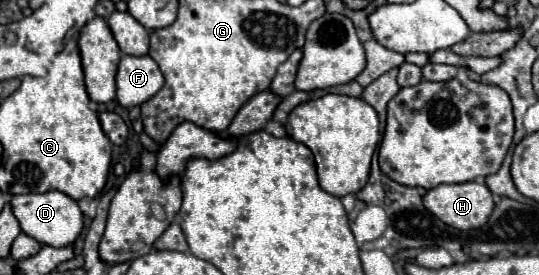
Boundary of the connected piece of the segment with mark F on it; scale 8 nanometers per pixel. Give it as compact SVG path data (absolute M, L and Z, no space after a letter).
M124 55L120 59L118 75L116 75L116 99L122 107L142 105L150 97L154 97L164 85L164 75L158 63L150 55Z

